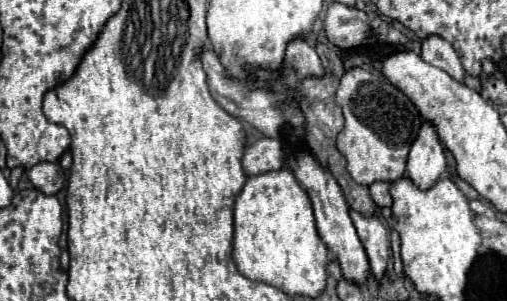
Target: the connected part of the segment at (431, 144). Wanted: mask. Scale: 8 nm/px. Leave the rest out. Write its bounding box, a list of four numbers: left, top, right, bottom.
[405,122,445,190]

